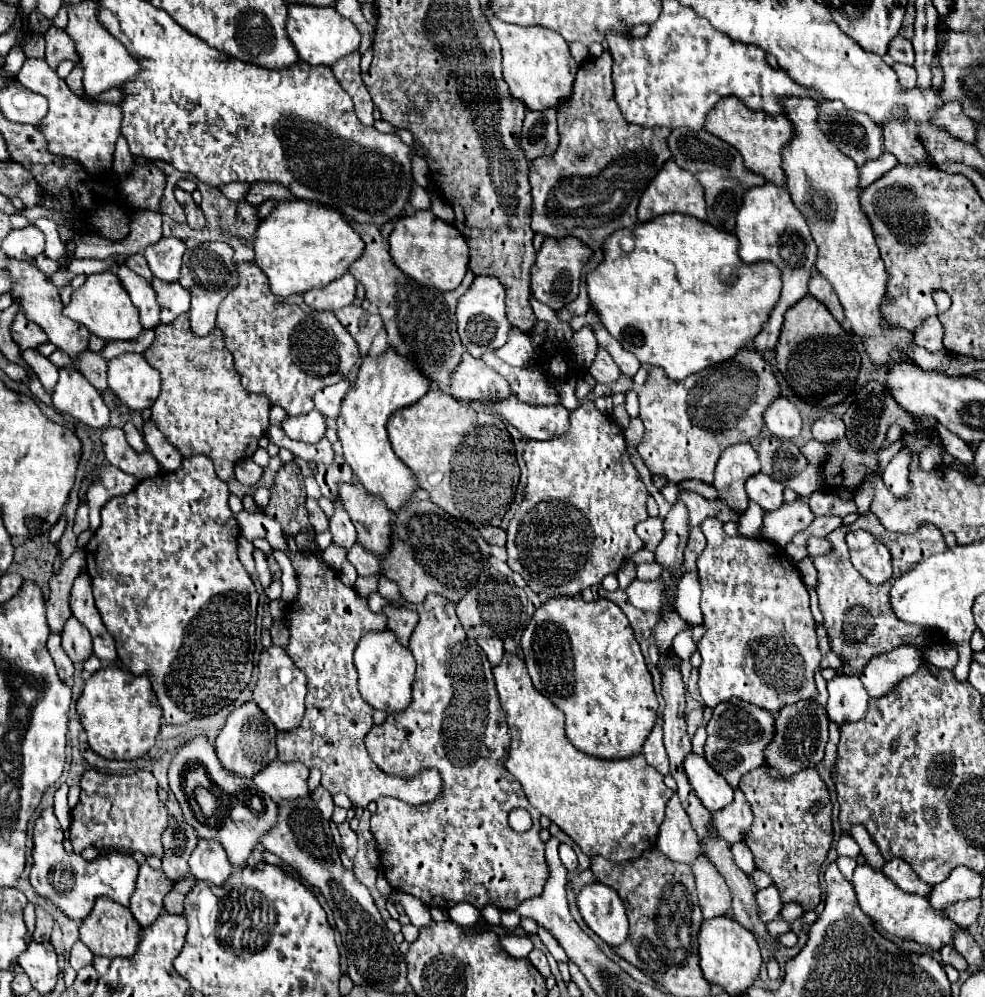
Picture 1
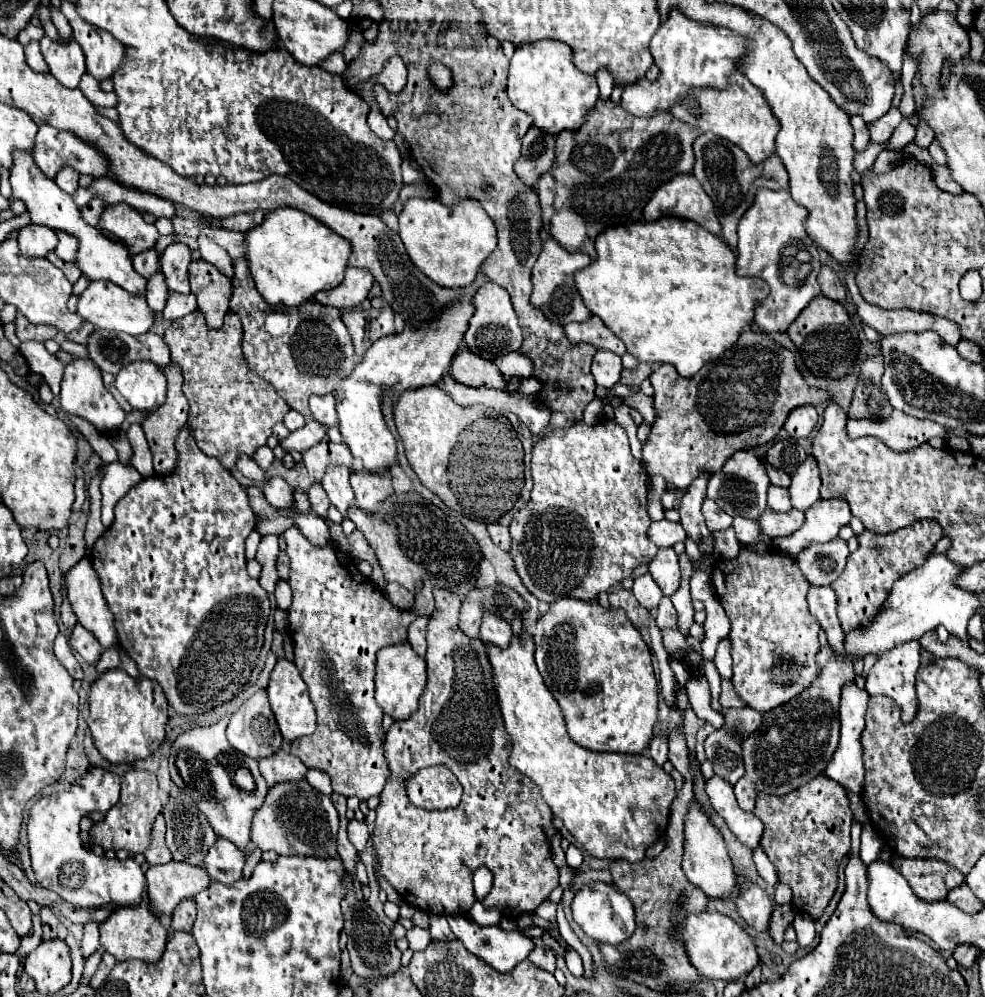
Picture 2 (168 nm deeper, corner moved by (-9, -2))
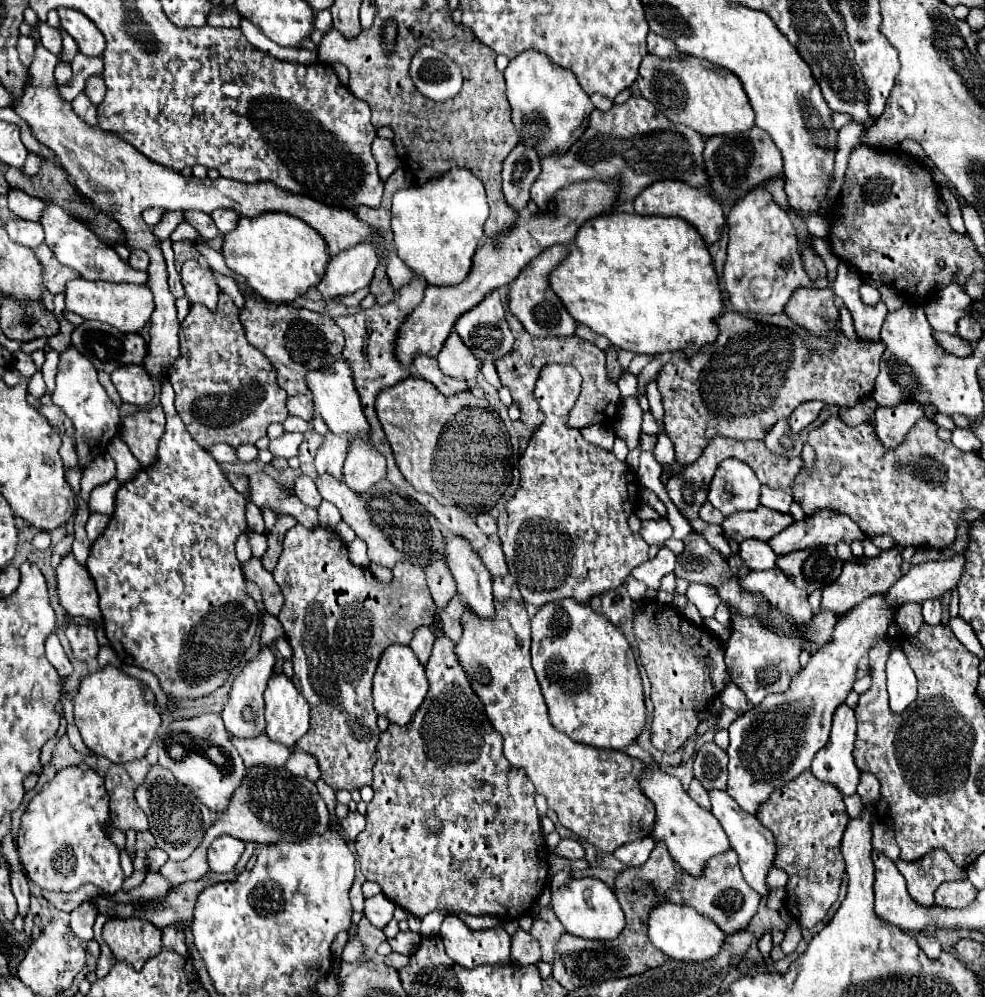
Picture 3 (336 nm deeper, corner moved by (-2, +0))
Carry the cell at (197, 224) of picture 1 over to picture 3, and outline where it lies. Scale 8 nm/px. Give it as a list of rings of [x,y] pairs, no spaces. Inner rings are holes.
[[[213,271],[213,274],[217,285],[221,287],[221,291],[227,293],[227,295],[233,299],[233,303],[235,303],[237,307],[241,307],[241,305],[243,305],[243,297],[241,297],[239,287],[233,283],[233,279],[231,279],[231,277],[225,277],[225,275],[217,273],[216,271]]]

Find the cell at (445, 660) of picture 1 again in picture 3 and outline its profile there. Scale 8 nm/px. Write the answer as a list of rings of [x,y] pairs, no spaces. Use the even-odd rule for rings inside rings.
[[[435,557],[433,563],[425,569],[427,573],[427,585],[431,589],[433,595],[433,603],[435,603],[435,621],[431,625],[433,633],[435,633],[435,643],[433,643],[433,651],[431,657],[425,665],[425,673],[429,679],[429,693],[425,697],[425,701],[421,703],[421,707],[417,709],[417,713],[413,715],[411,723],[407,723],[405,727],[399,725],[389,725],[383,733],[381,733],[381,741],[377,745],[377,763],[373,767],[373,791],[375,797],[373,801],[367,805],[367,827],[359,833],[359,837],[355,839],[355,849],[357,849],[357,857],[361,863],[361,871],[367,877],[367,881],[377,883],[383,893],[397,903],[399,907],[403,907],[407,913],[415,915],[415,917],[425,917],[431,911],[451,911],[451,913],[471,913],[471,915],[495,915],[499,919],[519,919],[523,915],[527,915],[533,905],[537,903],[539,895],[545,889],[545,875],[549,875],[549,849],[545,849],[545,837],[541,833],[541,821],[539,821],[539,813],[535,807],[535,787],[531,783],[531,779],[527,777],[527,773],[523,773],[523,769],[517,769],[513,765],[507,763],[507,759],[503,757],[503,739],[499,737],[499,733],[493,729],[491,721],[485,715],[483,703],[479,701],[477,693],[471,689],[469,677],[463,669],[463,665],[459,665],[457,653],[455,653],[455,643],[443,635],[441,625],[439,625],[439,613],[443,609],[443,605],[447,605],[447,601],[451,601],[451,597],[457,593],[457,585],[455,579],[451,577],[451,571],[447,569],[447,563],[443,563],[441,557]]]

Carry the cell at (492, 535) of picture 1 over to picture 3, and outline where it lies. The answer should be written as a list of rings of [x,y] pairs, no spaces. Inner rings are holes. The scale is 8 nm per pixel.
[[[481,513],[481,515],[477,517],[477,525],[479,525],[481,531],[487,533],[487,535],[495,535],[495,533],[497,533],[497,521],[495,521],[489,513]]]

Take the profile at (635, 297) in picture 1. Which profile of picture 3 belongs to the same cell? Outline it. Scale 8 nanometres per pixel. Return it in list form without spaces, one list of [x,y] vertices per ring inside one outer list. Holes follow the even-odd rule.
[[[609,213],[609,215],[601,215],[595,217],[591,221],[587,221],[575,237],[575,247],[569,251],[567,259],[563,261],[563,265],[559,265],[553,273],[551,273],[551,289],[561,297],[563,305],[567,307],[567,311],[571,313],[571,317],[575,317],[577,323],[591,327],[597,335],[607,337],[617,349],[627,349],[633,351],[637,355],[645,353],[645,355],[659,355],[659,353],[673,353],[673,351],[681,351],[681,353],[697,353],[703,345],[711,345],[717,341],[719,337],[719,329],[717,329],[717,317],[721,317],[727,297],[723,295],[723,289],[719,285],[719,277],[715,273],[715,263],[711,259],[709,247],[703,241],[703,237],[699,235],[699,231],[677,217],[643,217],[643,215],[635,215],[635,213]]]

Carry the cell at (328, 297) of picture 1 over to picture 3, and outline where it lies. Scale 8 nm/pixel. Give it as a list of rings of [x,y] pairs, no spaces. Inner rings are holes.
[[[367,241],[331,257],[327,273],[317,285],[321,297],[325,301],[333,301],[335,297],[347,297],[367,287],[373,279],[377,263],[375,249]]]

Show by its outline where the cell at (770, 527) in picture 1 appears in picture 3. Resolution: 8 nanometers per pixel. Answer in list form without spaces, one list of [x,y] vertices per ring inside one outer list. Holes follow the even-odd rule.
[[[759,505],[749,513],[735,513],[723,521],[725,537],[733,537],[737,543],[743,539],[758,539],[767,542],[771,537],[787,529],[793,523],[789,513],[775,513],[773,509]]]

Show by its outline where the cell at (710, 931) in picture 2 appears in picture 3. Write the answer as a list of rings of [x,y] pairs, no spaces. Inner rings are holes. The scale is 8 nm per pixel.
[[[659,903],[649,917],[649,939],[651,943],[661,949],[667,957],[677,961],[707,961],[717,957],[725,945],[727,933],[723,933],[709,917],[703,917],[689,905],[675,905],[675,903]]]

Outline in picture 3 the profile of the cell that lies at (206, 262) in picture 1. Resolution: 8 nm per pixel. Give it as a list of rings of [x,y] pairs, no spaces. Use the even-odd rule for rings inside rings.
[[[185,261],[181,267],[181,277],[183,277],[183,287],[185,295],[191,303],[201,303],[207,309],[215,311],[217,307],[217,295],[219,287],[215,283],[215,277],[209,267],[199,265],[197,261]]]

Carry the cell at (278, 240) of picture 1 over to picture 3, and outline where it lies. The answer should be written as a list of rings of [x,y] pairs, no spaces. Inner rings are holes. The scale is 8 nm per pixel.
[[[263,213],[259,217],[241,217],[237,227],[225,235],[223,241],[223,257],[229,269],[235,273],[243,275],[247,283],[265,299],[277,301],[277,303],[289,303],[295,301],[297,297],[305,295],[307,289],[319,285],[323,281],[325,271],[327,271],[327,243],[323,241],[321,233],[315,233],[311,225],[305,221],[299,221],[297,217],[285,215],[285,213]]]

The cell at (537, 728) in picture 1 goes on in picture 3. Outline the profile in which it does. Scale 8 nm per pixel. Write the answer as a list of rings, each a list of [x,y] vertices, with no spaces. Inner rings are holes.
[[[509,599],[507,603],[495,603],[495,611],[493,621],[465,611],[463,637],[455,653],[485,705],[493,729],[503,735],[505,759],[513,767],[527,771],[537,793],[547,799],[549,809],[557,813],[563,827],[599,851],[615,853],[625,843],[649,837],[655,823],[655,805],[639,789],[639,775],[645,765],[623,751],[575,743],[551,725],[541,687],[531,667],[531,629],[525,605]]]

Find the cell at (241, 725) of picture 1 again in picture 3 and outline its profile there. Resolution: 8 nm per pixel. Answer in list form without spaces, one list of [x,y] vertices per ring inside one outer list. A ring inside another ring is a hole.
[[[261,647],[257,657],[251,663],[247,663],[247,667],[243,669],[241,675],[235,677],[233,689],[229,693],[229,701],[227,701],[227,705],[223,707],[223,713],[221,713],[225,727],[233,737],[259,737],[259,735],[263,735],[263,729],[265,729],[263,693],[267,689],[269,677],[273,675],[273,665],[275,665],[275,657],[273,657],[271,649]]]

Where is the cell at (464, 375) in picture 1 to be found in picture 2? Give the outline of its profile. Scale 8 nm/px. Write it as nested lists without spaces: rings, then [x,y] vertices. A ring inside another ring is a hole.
[[[466,347],[454,355],[454,361],[450,365],[450,375],[454,375],[458,383],[466,383],[470,387],[482,387],[482,385],[492,389],[506,387],[502,375],[498,375],[498,367],[488,359],[474,355]]]

